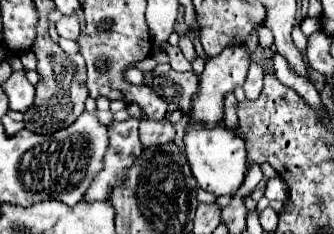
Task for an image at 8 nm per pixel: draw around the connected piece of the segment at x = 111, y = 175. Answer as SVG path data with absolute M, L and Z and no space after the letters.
M114 120L106 126L108 130L108 148L104 154L104 166L94 176L90 188L84 194L84 202L104 202L110 198L114 184L118 184L126 170L134 166L136 158L142 156L142 144L138 140L138 120Z

